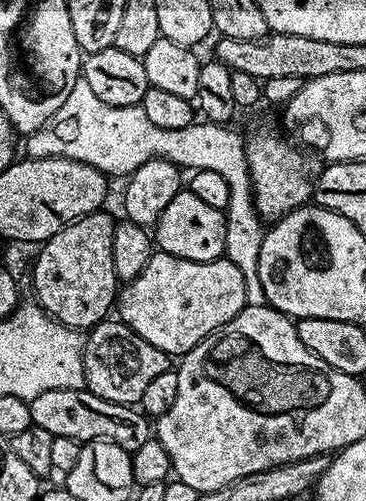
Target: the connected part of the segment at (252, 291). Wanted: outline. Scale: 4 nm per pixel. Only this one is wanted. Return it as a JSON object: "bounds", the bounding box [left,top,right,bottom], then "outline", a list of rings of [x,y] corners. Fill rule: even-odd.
{"bounds":[25,79,266,305],"outline":[[[79,79],[63,107],[51,115],[51,119],[39,131],[28,134],[25,145],[29,157],[66,157],[72,161],[86,161],[102,171],[109,169],[132,170],[144,160],[172,161],[178,167],[189,171],[206,169],[223,175],[227,187],[231,187],[231,199],[225,218],[224,256],[239,271],[243,271],[245,300],[251,305],[266,304],[263,283],[259,283],[259,247],[265,238],[263,222],[253,207],[253,184],[249,178],[249,164],[245,154],[244,136],[240,137],[228,124],[216,121],[194,123],[179,127],[179,131],[167,131],[167,127],[155,127],[147,119],[147,111],[141,104],[115,107],[103,103],[84,79]],[[201,124],[201,125],[200,125]],[[145,149],[145,153],[144,153]],[[186,165],[186,166],[185,166]]]}

